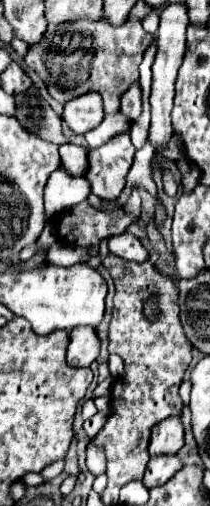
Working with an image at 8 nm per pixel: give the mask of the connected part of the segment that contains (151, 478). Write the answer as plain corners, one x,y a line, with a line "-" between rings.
161,455
161,457
151,457
145,469
145,477
143,477
143,485
147,489
157,487
167,483
177,471
181,469
181,461
175,455

